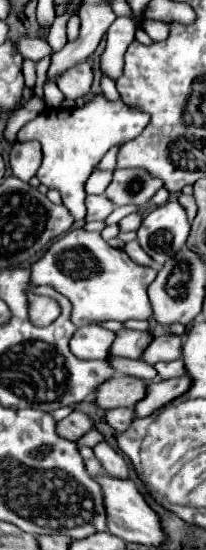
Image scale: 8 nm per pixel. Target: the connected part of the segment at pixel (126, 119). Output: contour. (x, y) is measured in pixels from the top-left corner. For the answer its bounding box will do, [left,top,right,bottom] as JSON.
[17,94,149,220]

